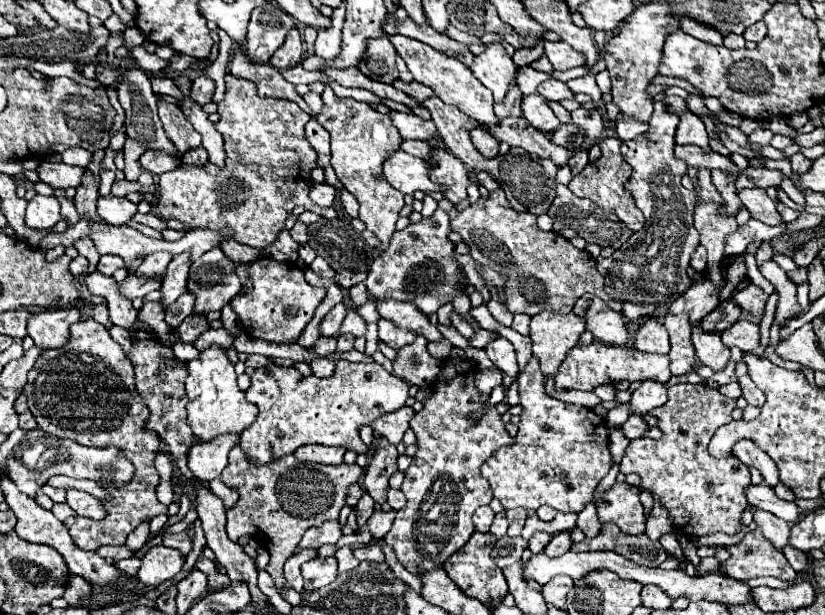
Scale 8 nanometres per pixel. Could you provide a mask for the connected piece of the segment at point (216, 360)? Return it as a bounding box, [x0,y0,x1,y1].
[186,345,258,441]

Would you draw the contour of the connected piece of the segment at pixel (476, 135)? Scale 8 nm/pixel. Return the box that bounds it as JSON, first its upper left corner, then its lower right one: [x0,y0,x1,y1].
[470,127,500,159]

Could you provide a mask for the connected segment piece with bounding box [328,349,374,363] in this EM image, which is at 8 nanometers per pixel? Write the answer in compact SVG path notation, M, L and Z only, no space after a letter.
M355 349L350 350L349 352L336 352L332 355L329 355L328 358L332 358L334 360L346 359L350 362L354 363L371 363L373 362L373 358L371 356L366 355L363 352L356 351Z

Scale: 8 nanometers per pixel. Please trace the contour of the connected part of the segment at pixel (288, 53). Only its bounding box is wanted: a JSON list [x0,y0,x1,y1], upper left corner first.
[270,27,302,69]

